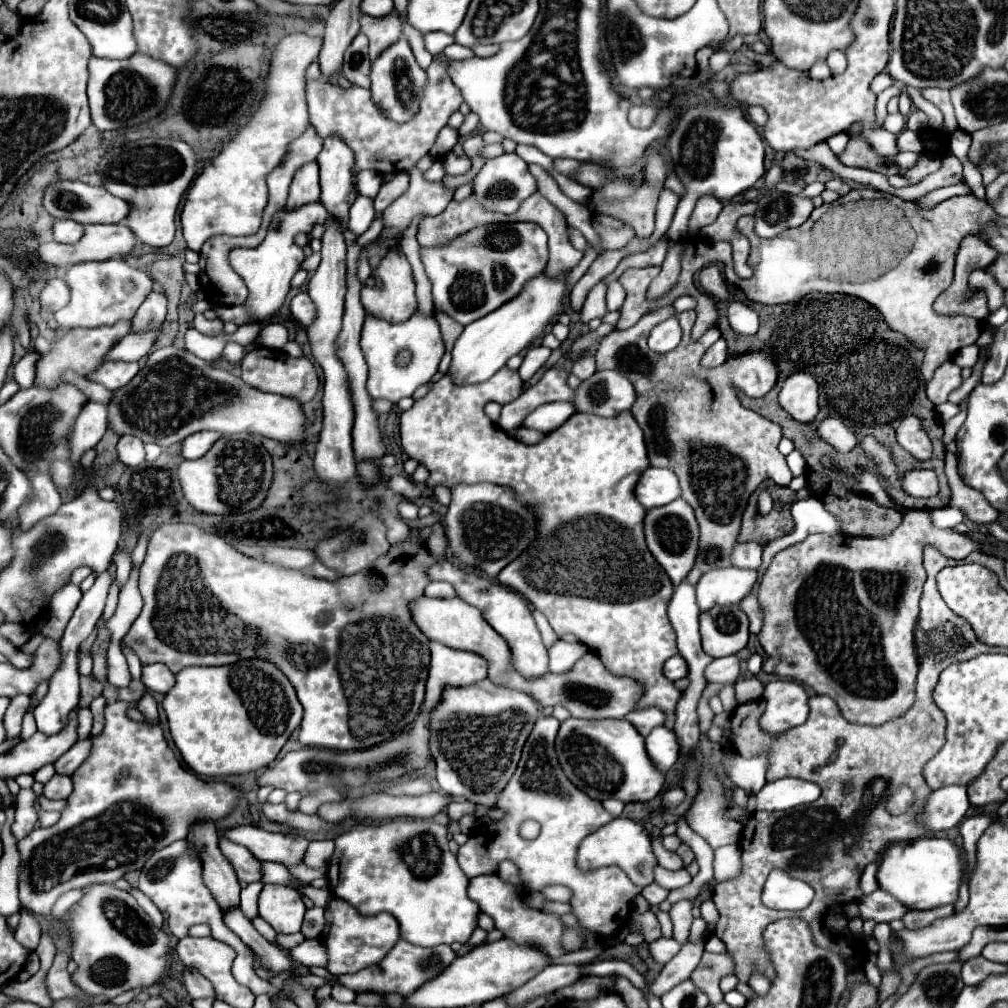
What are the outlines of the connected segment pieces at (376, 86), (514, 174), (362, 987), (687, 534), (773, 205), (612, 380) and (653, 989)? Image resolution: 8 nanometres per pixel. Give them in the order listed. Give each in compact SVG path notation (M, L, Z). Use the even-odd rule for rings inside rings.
M401 38L397 44L389 46L371 66L371 98L385 112L385 116L393 122L409 122L417 110L423 96L423 88L427 84L427 72L415 62L413 52L409 50L409 42Z
M501 154L497 158L491 158L483 164L479 174L473 180L473 196L479 204L485 206L485 210L503 212L503 214L515 214L525 198L537 190L535 178L529 174L527 164L517 154Z
M399 940L397 946L393 946L393 950L377 966L371 966L369 970L361 970L361 974L347 974L345 978L337 978L337 980L355 992L399 992L403 996L409 996L425 982L439 976L441 970L445 970L453 960L455 960L455 952L447 944L423 948L409 944L407 940Z
M679 498L671 504L649 510L649 514L645 516L645 538L651 554L673 580L673 586L681 584L693 568L699 550L699 524L695 520L693 508L683 498Z
M777 190L763 194L757 200L757 204L759 204L759 210L755 214L757 218L755 230L761 238L775 238L787 228L801 226L813 210L813 204L809 198L781 194Z
M601 370L601 372L595 372L589 380L581 382L581 386L575 390L573 406L577 408L577 412L611 418L621 410L629 410L633 402L635 402L635 390L629 378L621 370Z
M685 942L681 946L681 952L675 958L671 958L663 966L663 970L659 972L659 976L649 984L649 994L661 998L661 994L665 994L673 986L681 984L683 980L687 980L691 976L691 972L697 968L703 950L705 950L703 944Z

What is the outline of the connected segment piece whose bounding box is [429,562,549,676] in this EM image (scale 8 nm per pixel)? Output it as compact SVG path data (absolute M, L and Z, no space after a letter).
M451 562L431 566L429 576L431 576L431 580L449 582L461 600L465 600L467 604L477 606L481 610L481 614L489 622L489 626L509 642L509 648L513 650L513 666L519 674L539 676L539 674L547 672L547 660L549 660L547 648L541 642L541 634L539 634L535 620L531 616L531 610L529 610L529 602L519 592L503 588L503 584L483 576L479 570L471 572L467 568L459 568Z

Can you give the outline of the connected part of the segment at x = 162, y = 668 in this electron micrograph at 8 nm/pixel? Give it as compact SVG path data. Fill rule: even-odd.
M161 662L143 664L141 682L147 686L149 692L169 692L175 686L175 674Z

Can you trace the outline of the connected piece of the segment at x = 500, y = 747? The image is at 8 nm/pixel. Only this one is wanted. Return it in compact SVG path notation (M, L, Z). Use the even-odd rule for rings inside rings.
M489 680L475 682L467 688L445 688L441 704L429 716L431 754L437 764L441 790L449 796L463 796L475 804L493 808L497 794L501 794L513 776L523 744L539 716L539 706L531 696L497 686ZM469 716L477 716L479 722L451 724L451 720Z

